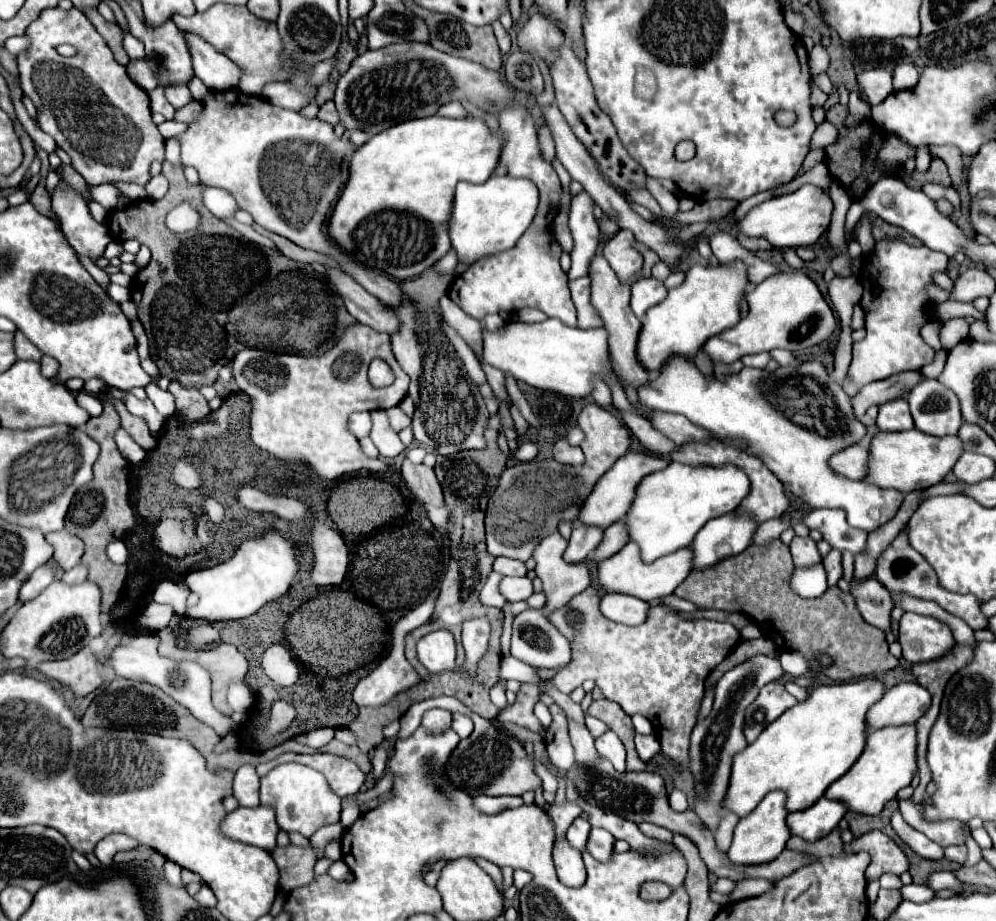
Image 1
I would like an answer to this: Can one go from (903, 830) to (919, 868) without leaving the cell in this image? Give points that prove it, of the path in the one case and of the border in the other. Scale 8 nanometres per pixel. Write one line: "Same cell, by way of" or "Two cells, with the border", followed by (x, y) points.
Two cells, with the border (903, 844), (908, 844), (916, 854), (928, 860), (936, 861), (945, 857)

